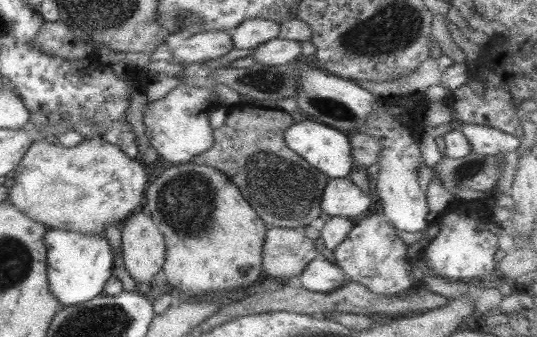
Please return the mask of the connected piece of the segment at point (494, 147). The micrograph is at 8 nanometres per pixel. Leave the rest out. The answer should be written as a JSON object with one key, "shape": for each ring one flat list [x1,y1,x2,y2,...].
{"shape":[[483,124,461,125,461,132,471,143,472,151,481,156,497,156,513,152,518,148,521,138,510,135,508,132,501,132,499,128,493,128]]}

